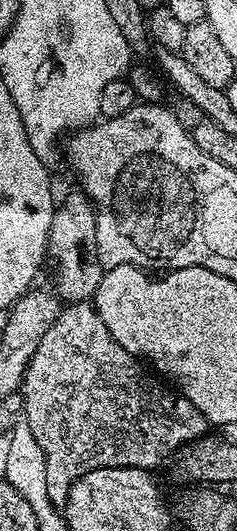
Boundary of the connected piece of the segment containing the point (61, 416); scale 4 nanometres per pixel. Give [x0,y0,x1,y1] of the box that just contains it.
[19,302,210,506]

